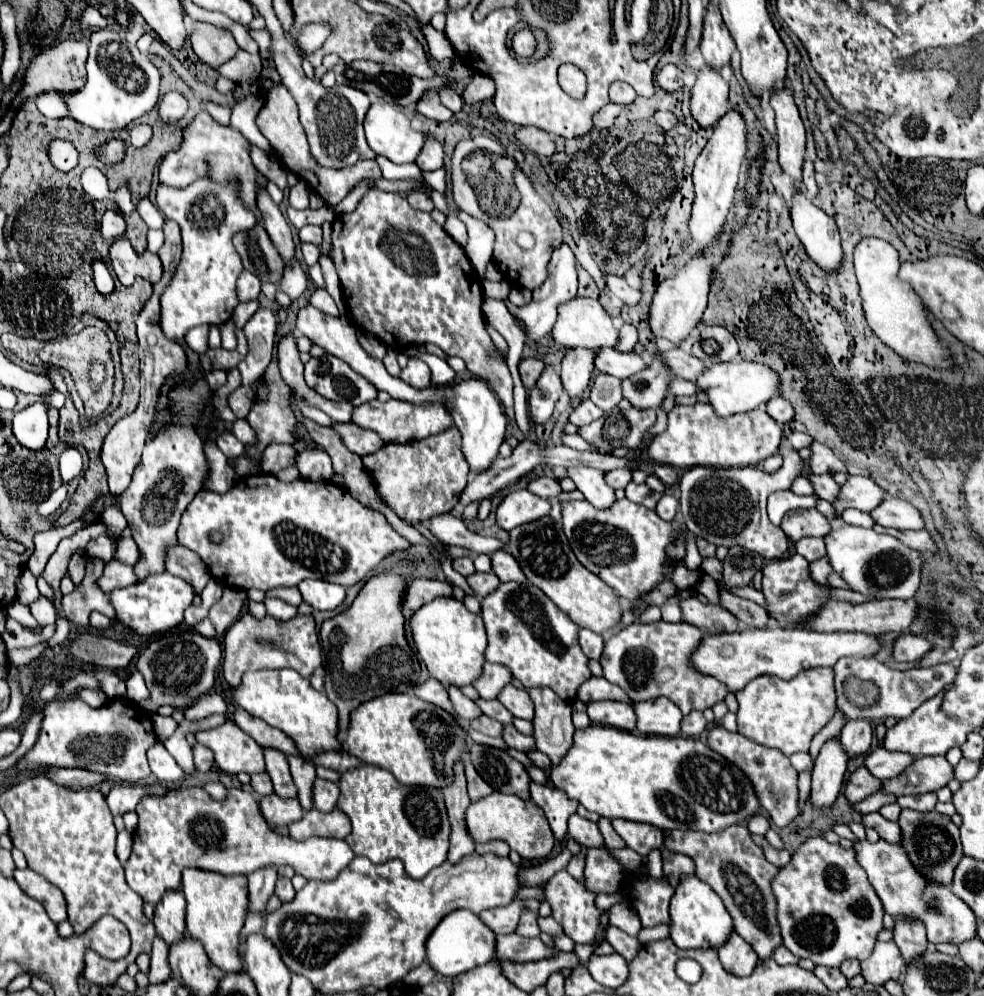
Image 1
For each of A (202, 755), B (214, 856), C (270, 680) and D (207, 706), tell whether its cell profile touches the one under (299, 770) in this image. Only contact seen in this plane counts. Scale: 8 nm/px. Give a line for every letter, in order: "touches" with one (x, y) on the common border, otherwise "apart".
A: apart
B: apart
C: touches (303, 758)
D: apart

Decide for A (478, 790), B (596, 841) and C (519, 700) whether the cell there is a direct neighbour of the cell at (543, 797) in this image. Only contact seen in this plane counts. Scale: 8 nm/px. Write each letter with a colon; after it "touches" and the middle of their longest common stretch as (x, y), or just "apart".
A: apart
B: touches (567, 823)
C: apart

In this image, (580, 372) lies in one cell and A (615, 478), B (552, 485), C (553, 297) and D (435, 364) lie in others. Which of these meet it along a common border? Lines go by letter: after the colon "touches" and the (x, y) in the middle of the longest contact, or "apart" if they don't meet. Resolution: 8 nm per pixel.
A: apart
B: apart
C: apart
D: apart

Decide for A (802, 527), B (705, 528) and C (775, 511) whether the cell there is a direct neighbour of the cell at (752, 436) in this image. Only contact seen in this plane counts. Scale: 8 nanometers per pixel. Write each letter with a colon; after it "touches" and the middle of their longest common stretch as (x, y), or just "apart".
A: apart
B: touches (722, 467)
C: apart

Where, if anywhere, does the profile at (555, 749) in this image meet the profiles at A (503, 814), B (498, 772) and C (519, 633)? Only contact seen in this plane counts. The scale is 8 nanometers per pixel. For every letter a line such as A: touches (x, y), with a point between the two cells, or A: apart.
A: apart
B: apart
C: touches (552, 690)

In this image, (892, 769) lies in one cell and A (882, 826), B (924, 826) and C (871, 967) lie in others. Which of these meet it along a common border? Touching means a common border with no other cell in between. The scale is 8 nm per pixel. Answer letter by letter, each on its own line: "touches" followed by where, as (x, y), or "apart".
A: apart
B: apart
C: apart

